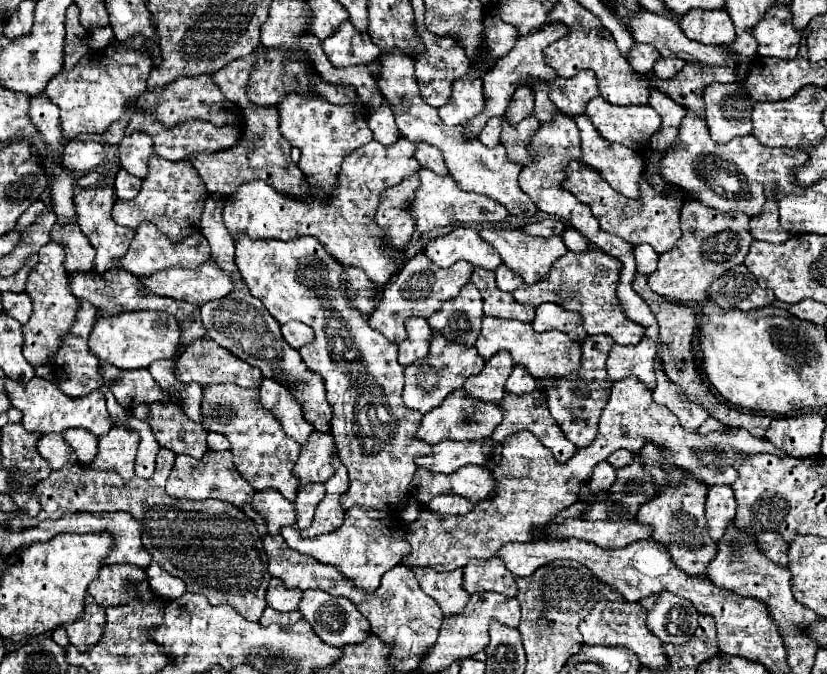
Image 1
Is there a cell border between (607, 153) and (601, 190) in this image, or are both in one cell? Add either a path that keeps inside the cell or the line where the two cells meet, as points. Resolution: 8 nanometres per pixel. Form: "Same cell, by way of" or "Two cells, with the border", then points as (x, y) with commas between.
Two cells, with the border (583, 164), (591, 166), (591, 169), (600, 172), (601, 177), (615, 191), (618, 191), (626, 198), (634, 200), (640, 199), (640, 178), (643, 175)

